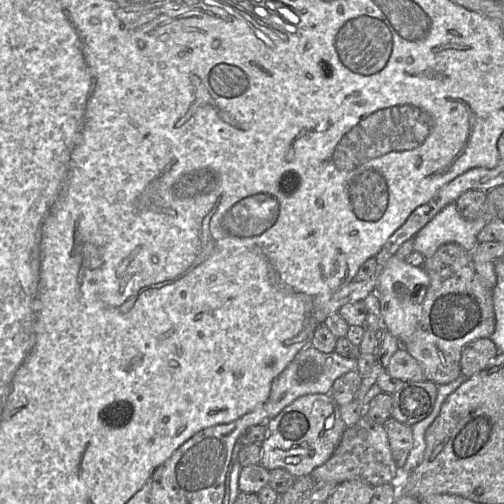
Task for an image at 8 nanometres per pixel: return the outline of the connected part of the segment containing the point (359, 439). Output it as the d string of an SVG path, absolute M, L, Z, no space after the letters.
M366 413L352 427L346 428L332 456L321 466L315 468L310 476L316 481L335 482L359 480L376 487L394 484L402 476L392 457L387 432L382 424L374 422Z

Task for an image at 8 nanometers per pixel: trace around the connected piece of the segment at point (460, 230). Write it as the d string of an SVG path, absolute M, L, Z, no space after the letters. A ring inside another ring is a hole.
M454 202L445 206L415 235L413 250L431 258L442 245L457 243L472 252L479 244L478 234L489 220L488 216L465 220Z

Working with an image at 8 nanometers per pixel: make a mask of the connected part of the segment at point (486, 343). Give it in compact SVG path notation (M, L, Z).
M479 338L468 343L461 353L461 375L470 378L484 370L498 354L499 351L490 338Z

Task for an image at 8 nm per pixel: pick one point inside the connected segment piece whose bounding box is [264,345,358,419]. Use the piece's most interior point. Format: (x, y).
(311, 371)

